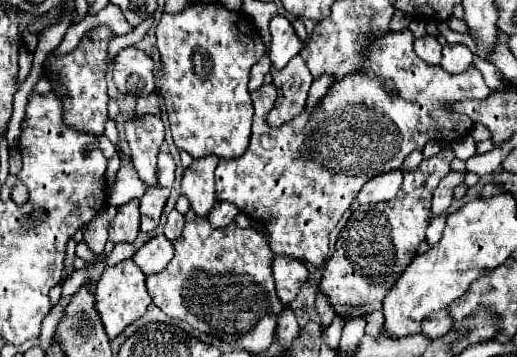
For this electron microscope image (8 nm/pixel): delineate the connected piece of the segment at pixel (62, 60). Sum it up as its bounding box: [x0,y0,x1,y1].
[42,24,114,134]

